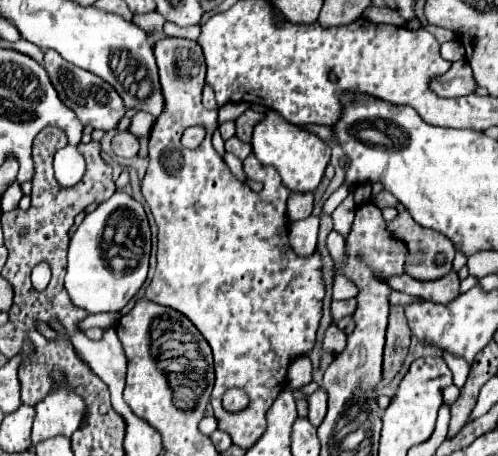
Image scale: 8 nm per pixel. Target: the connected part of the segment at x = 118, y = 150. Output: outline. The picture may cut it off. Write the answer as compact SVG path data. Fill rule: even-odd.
M118 132L112 140L112 152L120 158L134 158L138 154L138 138L130 132Z

